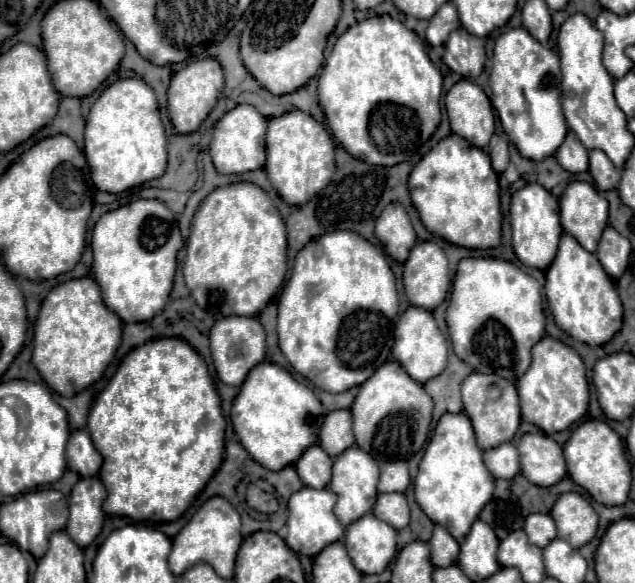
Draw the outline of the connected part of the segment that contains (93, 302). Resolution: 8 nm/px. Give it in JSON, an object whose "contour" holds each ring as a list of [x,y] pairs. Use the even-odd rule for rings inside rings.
{"contour":[[[92,277],[70,279],[44,299],[34,325],[32,363],[42,379],[60,395],[74,397],[102,377],[122,341],[122,321],[106,309]]]}

